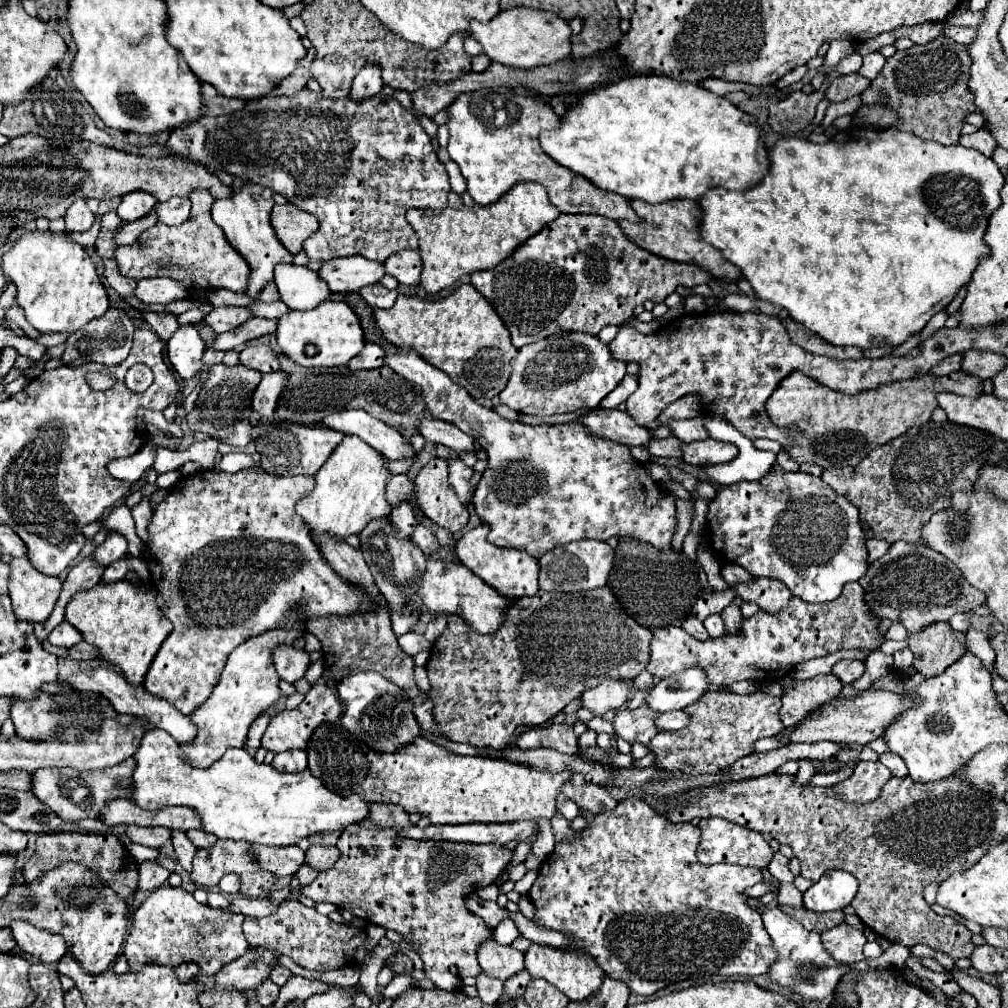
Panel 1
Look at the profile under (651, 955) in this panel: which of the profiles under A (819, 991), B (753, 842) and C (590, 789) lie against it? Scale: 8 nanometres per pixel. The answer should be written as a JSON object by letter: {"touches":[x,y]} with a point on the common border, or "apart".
{"A":{"touches":[769,940]},"B":{"touches":[718,862]},"C":{"touches":[598,812]}}

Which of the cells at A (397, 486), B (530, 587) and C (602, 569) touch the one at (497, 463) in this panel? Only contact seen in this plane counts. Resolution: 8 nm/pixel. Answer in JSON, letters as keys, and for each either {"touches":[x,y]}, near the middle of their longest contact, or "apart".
{"A":"apart","B":{"touches":[506,547]},"C":{"touches":[571,541]}}

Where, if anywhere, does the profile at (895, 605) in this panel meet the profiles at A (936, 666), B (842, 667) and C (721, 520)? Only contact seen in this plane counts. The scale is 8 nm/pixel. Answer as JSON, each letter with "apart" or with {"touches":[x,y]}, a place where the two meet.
{"A":{"touches":[927,625]},"B":"apart","C":{"touches":[865,573]}}

